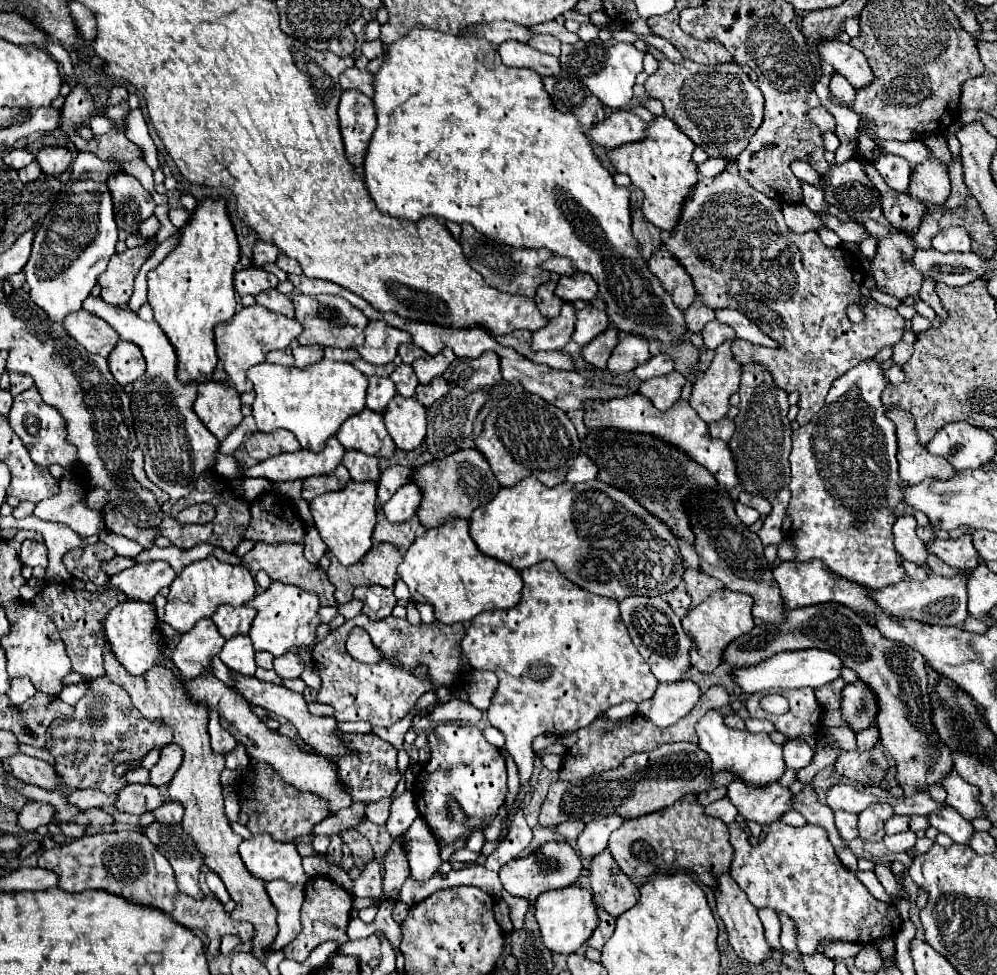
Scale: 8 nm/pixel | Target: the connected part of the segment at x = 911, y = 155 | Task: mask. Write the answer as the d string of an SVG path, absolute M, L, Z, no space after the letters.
M870 136L878 148L882 152L890 152L890 154L898 154L902 158L906 158L912 166L918 164L920 160L926 160L926 156L930 156L928 148L924 146L922 140L910 140L910 142L898 142L898 140L882 140L878 136Z

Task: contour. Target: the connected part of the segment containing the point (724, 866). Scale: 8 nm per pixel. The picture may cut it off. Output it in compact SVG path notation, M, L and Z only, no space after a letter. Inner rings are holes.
M688 794L680 798L676 804L652 812L648 816L626 820L622 828L612 832L608 848L616 862L620 864L620 868L624 870L624 874L628 874L628 878L650 876L652 864L657 858L660 869L692 870L700 878L700 882L710 886L712 890L718 888L716 878L728 872L734 858L728 826L720 820L704 816L704 808L696 804L694 794ZM618 832L622 836L620 842L616 838Z

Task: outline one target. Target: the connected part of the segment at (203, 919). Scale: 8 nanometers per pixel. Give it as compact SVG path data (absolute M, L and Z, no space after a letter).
M110 832L110 834L84 834L70 844L46 850L38 858L38 866L52 870L60 876L60 888L68 892L84 892L90 888L108 890L130 902L154 906L178 924L204 932L210 938L210 950L218 950L220 938L224 934L240 934L244 940L252 936L252 928L246 922L236 922L224 910L216 898L194 900L180 892L174 880L174 870L170 862L156 850L156 846L142 832Z

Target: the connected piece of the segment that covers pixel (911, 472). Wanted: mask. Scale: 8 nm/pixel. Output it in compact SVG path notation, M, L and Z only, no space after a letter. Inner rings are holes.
M886 408L886 416L896 426L898 438L898 462L900 462L900 478L908 484L918 484L924 478L952 478L954 468L944 458L936 458L928 454L928 450L918 442L914 418L902 408Z

